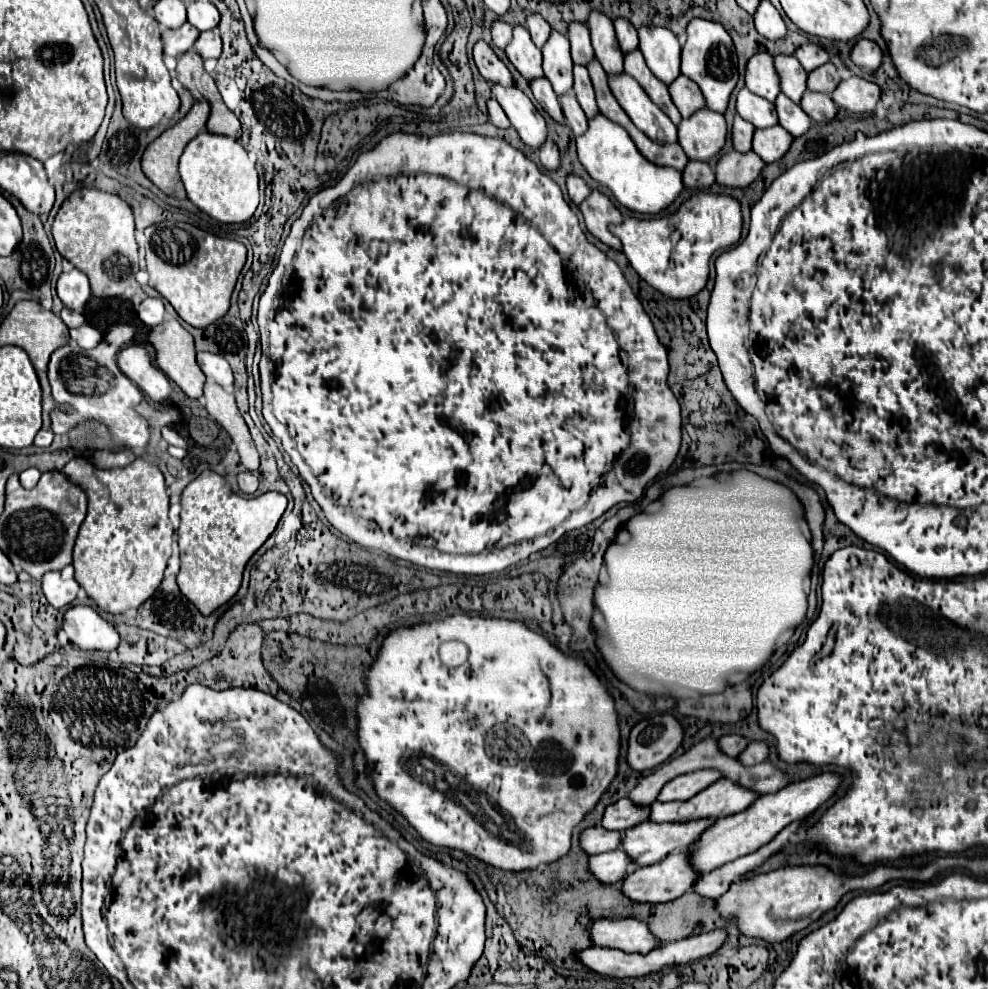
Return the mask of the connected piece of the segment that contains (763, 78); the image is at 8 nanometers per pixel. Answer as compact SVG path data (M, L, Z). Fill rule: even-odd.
M758 52L758 56L752 56L746 64L746 88L770 102L776 100L780 94L778 86L778 74L774 70L772 56L766 56L766 52Z

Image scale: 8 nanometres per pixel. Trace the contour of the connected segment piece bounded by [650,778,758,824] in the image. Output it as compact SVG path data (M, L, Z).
M720 778L716 780L714 784L710 784L708 788L704 788L702 792L698 792L694 798L686 800L686 802L654 802L650 806L650 820L652 822L686 822L686 820L704 820L704 818L724 818L724 816L730 816L730 814L738 814L742 812L742 808L750 806L754 800L758 798L758 794L754 796L754 792L726 780L726 778Z

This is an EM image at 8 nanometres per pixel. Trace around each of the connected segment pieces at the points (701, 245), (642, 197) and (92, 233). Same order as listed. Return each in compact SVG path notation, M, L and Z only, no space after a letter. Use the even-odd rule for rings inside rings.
M700 190L684 200L674 214L650 220L626 216L622 224L612 224L610 232L620 238L622 252L640 278L670 298L690 298L706 286L712 254L740 240L740 200L730 194Z
M600 112L588 120L588 132L576 138L576 150L578 160L586 172L606 186L628 210L640 214L658 214L674 202L684 186L680 172L674 172L674 168L658 168L658 164L650 164L650 160L646 160L638 148L634 148L628 132L618 128L618 124L612 124L612 120L606 120L606 116Z
M80 188L72 192L54 218L52 236L58 252L88 276L94 296L122 296L124 290L134 284L134 270L138 262L134 216L120 196L96 188Z

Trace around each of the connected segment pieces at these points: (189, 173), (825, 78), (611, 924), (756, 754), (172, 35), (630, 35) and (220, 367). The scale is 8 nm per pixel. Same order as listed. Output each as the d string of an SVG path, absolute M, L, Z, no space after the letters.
M200 132L190 140L180 156L180 178L188 200L222 224L248 220L258 206L258 172L248 152L228 136Z
M826 62L824 66L820 66L808 74L808 90L814 90L814 92L832 94L832 90L838 86L838 82L840 82L840 76L838 76L834 64L830 64L830 62Z
M636 918L596 920L590 926L590 936L596 946L618 948L622 952L650 952L658 946L646 922Z
M750 742L748 748L738 756L738 762L744 766L754 766L764 762L768 756L768 744L766 742Z
M186 22L184 26L180 26L178 30L167 30L160 27L160 40L162 35L164 54L176 58L176 56L188 52L188 50L194 46L198 34L200 34L200 32L198 32L192 24L188 24L188 22Z
M622 18L614 20L614 28L616 28L616 36L618 36L622 52L630 52L630 50L634 50L638 46L636 28L628 20L622 20Z
M198 352L198 364L206 378L212 378L216 384L226 388L228 392L232 390L232 382L234 382L232 370L230 370L230 364L222 356L212 354L212 352Z

